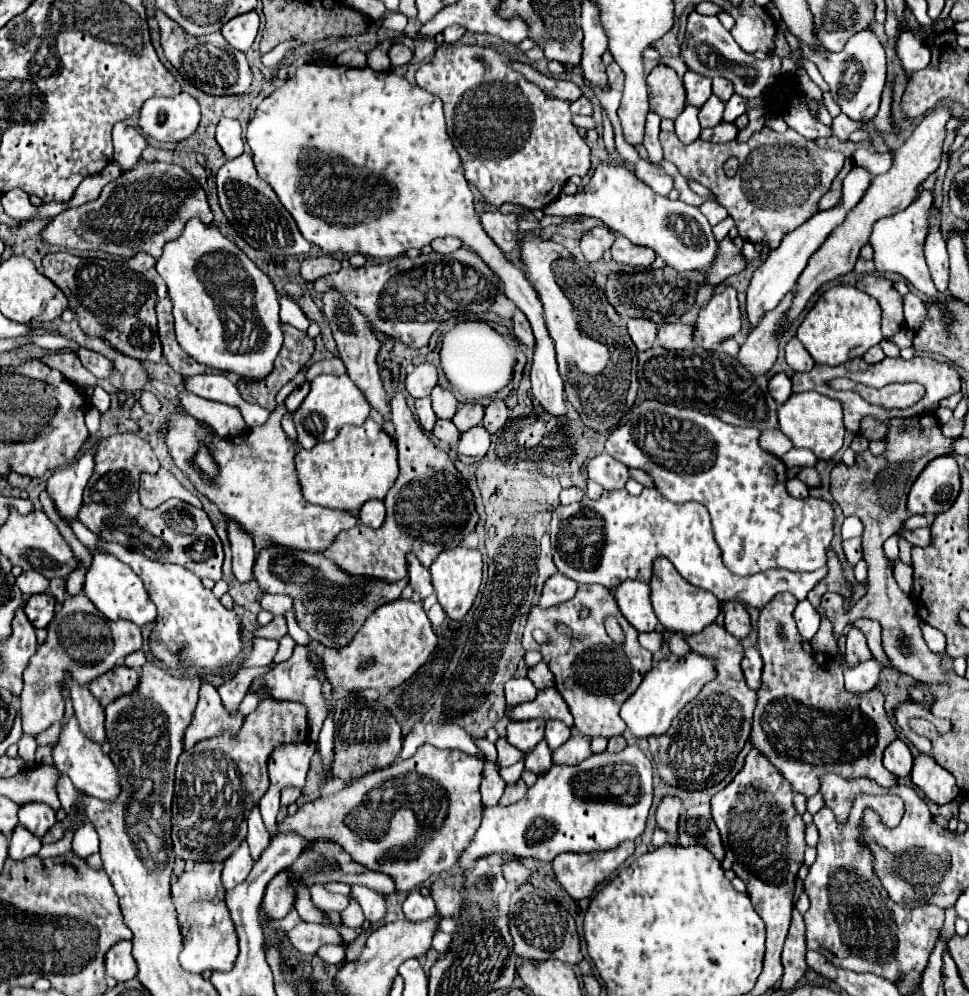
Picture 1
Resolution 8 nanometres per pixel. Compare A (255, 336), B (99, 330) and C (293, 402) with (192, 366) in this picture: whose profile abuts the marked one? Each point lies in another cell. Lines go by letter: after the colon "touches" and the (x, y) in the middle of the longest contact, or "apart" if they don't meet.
A: touches (183, 348)
B: touches (157, 328)
C: apart

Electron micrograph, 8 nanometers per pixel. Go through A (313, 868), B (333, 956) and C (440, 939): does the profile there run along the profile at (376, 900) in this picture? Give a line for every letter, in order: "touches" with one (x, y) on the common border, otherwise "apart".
A: touches (369, 888)
B: apart
C: apart

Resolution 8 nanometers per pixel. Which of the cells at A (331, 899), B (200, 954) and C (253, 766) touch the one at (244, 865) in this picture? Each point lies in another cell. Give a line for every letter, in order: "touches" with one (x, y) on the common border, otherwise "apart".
A: apart
B: touches (220, 877)
C: touches (235, 850)

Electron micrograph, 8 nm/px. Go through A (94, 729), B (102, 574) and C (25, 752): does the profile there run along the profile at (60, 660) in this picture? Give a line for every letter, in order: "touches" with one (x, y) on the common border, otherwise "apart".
A: touches (73, 679)
B: touches (105, 616)
C: touches (29, 735)

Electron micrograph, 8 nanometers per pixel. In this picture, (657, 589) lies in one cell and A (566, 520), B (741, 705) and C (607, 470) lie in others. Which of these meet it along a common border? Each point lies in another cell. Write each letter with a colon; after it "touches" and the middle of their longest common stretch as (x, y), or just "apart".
A: touches (682, 577)
B: touches (700, 631)
C: apart

